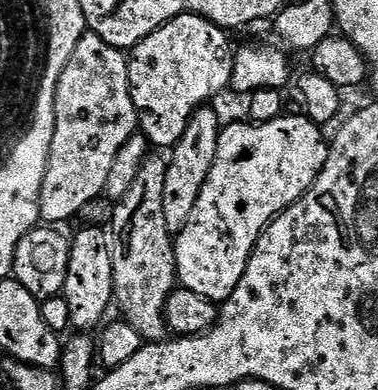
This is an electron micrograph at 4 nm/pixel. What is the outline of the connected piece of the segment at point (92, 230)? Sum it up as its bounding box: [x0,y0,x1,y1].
[63,226,115,333]

